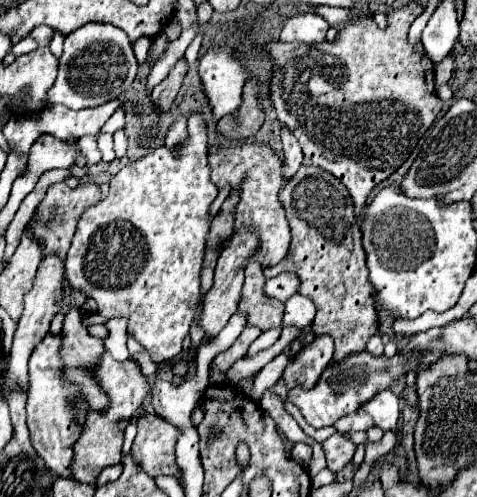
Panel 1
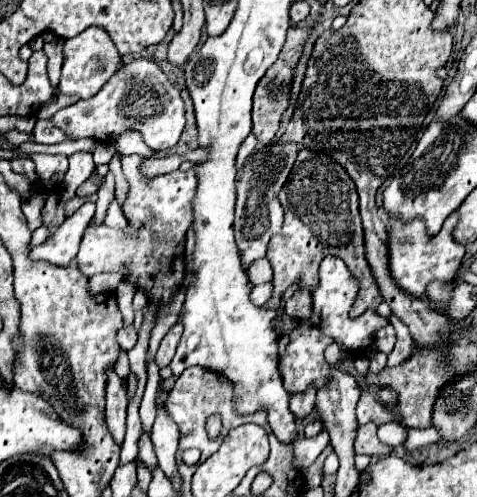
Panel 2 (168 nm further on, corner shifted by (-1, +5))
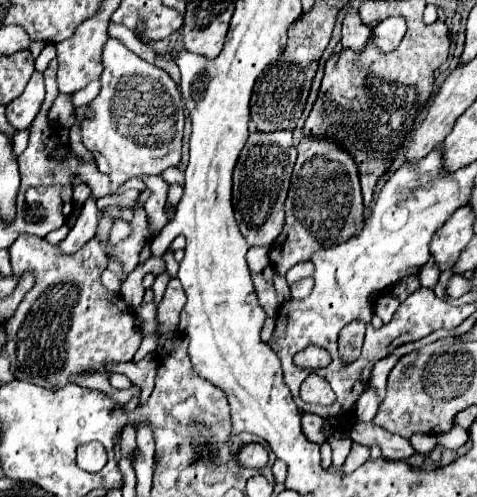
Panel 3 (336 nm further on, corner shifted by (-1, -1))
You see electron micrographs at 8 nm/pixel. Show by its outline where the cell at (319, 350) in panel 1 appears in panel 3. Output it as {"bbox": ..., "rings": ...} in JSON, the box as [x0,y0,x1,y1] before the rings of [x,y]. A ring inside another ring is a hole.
{"bbox":[303,414,327,444],"rings":[[[303,414],[303,432],[311,442],[317,444],[323,444],[327,440],[323,432],[323,418],[319,418],[317,414]]]}

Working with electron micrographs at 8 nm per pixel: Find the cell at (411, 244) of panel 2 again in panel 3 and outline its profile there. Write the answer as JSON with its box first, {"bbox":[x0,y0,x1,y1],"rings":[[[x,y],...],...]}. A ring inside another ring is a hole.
{"bbox":[419,260,439,288],"rings":[[[429,260],[429,262],[421,268],[419,280],[421,280],[421,286],[427,286],[427,288],[433,288],[433,284],[437,284],[437,280],[439,280],[439,270],[437,270],[437,266],[433,264],[433,260]]]}

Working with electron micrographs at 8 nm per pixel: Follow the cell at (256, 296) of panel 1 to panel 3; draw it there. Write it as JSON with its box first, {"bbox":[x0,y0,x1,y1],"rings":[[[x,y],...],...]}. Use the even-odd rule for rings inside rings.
{"bbox":[286,261,314,284],"rings":[[[304,261],[293,266],[286,274],[288,284],[293,284],[303,277],[310,277],[314,272],[314,264],[309,261]]]}

